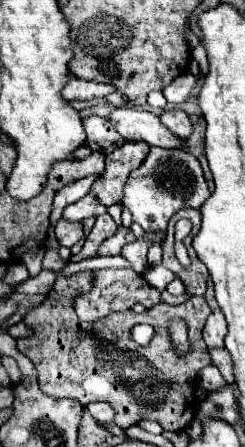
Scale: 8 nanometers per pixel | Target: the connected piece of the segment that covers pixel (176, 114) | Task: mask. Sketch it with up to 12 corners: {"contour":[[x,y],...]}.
{"contour":[[182,110],[164,112],[162,122],[172,134],[186,140],[192,122]]}

